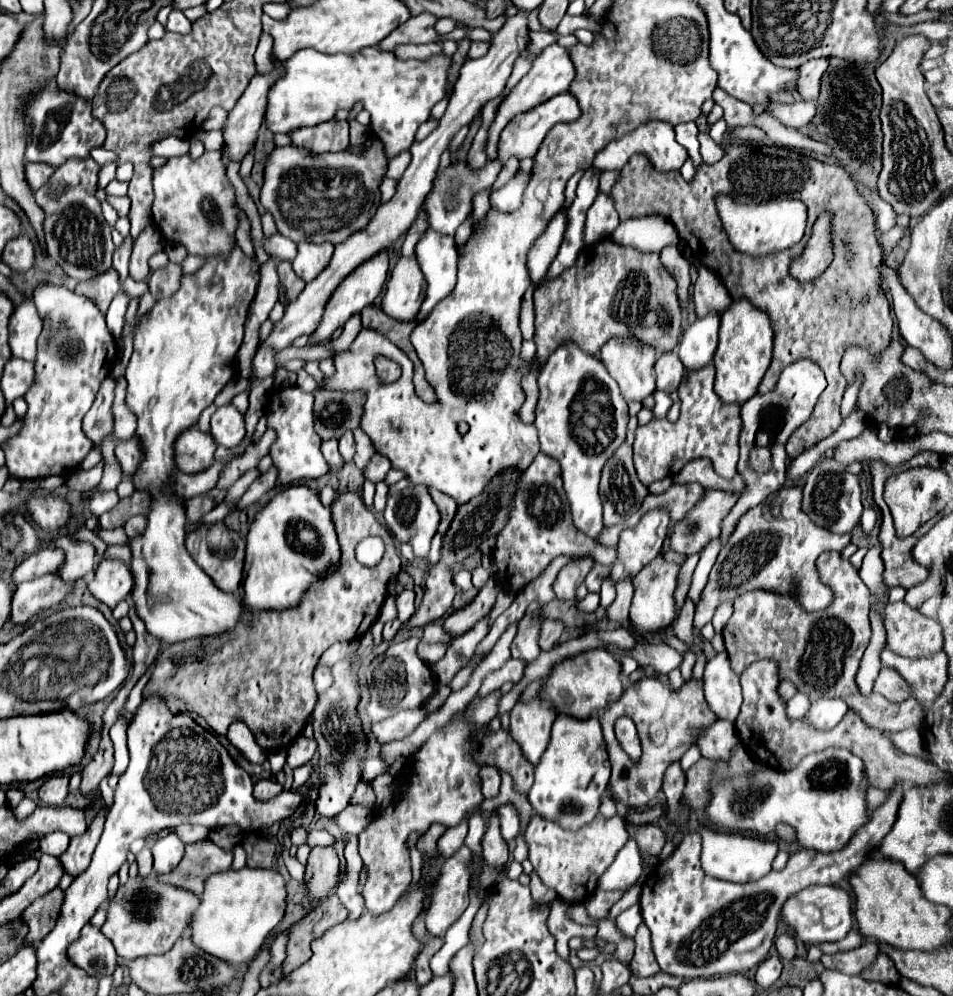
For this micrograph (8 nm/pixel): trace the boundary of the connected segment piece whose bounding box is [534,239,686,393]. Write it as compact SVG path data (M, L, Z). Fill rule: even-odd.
M602 239L582 249L576 263L558 279L536 289L534 307L534 341L538 345L534 361L540 367L554 351L552 347L558 347L562 341L572 339L578 341L586 353L598 353L608 339L620 335L628 337L630 329L636 339L662 353L656 361L656 389L664 393L678 389L686 371L674 349L682 335L682 309L676 297L676 281L660 263L658 253L642 253L632 247L616 245L612 239Z

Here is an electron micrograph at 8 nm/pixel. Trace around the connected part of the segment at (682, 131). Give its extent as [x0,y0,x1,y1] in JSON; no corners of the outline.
[676,121,702,167]

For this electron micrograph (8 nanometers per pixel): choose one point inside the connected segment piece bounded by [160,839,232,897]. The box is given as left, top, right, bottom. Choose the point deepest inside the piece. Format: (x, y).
(203, 858)

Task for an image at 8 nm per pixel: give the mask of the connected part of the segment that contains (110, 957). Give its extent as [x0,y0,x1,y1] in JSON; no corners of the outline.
[68,923,116,977]

